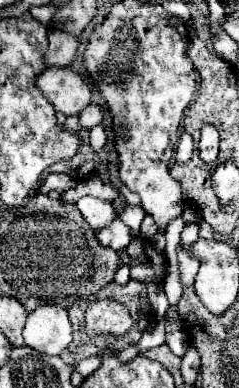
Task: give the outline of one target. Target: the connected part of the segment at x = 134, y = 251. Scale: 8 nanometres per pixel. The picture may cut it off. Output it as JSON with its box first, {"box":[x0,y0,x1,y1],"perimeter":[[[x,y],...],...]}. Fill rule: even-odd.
{"box":[127,236,169,284],"perimeter":[[[137,236],[131,240],[127,246],[127,252],[131,256],[131,278],[143,280],[143,282],[153,282],[153,284],[163,284],[167,266],[169,262],[165,260],[167,256],[159,252],[155,246],[149,244],[149,240]]]}

